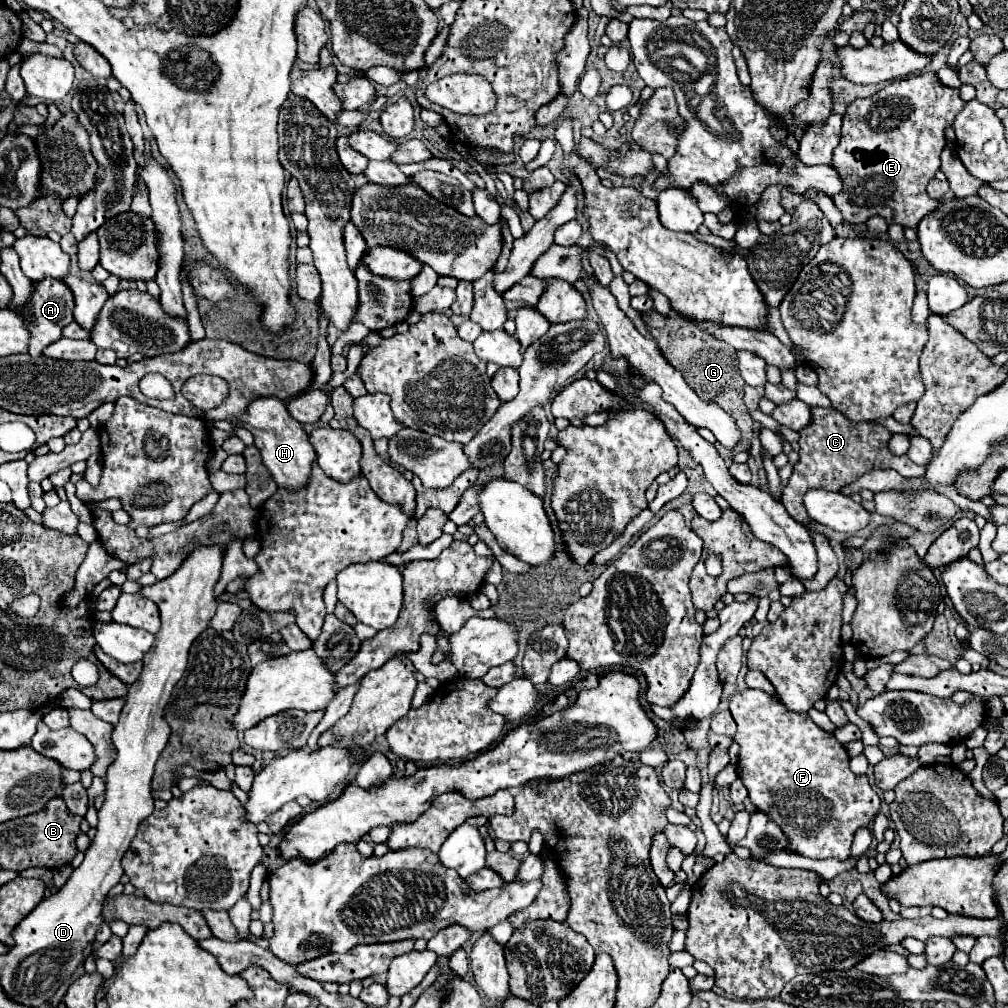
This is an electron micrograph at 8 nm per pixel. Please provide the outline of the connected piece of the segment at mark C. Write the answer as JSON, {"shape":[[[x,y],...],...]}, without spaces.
{"shape":[[[811,406],[811,422],[799,430],[799,462],[793,466],[793,474],[783,488],[783,506],[787,508],[789,516],[809,526],[813,522],[807,516],[807,510],[803,506],[803,494],[811,488],[823,488],[831,492],[839,492],[843,486],[855,482],[865,472],[871,472],[873,468],[893,468],[905,478],[921,476],[925,474],[923,466],[913,464],[905,456],[893,456],[887,448],[891,438],[891,432],[875,422],[847,422],[843,414],[839,414],[835,408],[819,408]]]}

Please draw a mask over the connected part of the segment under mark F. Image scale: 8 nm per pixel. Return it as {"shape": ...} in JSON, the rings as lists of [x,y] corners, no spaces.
{"shape":[[[747,688],[735,696],[729,698],[729,710],[737,722],[737,734],[735,734],[735,742],[739,744],[739,762],[737,762],[737,774],[739,778],[743,780],[743,784],[747,786],[749,790],[749,798],[751,802],[755,804],[757,810],[763,810],[767,814],[771,814],[771,818],[781,826],[781,830],[787,834],[789,842],[791,842],[791,850],[801,854],[801,856],[807,856],[807,858],[817,858],[817,860],[823,860],[823,858],[839,858],[839,860],[845,860],[849,858],[849,848],[851,848],[851,842],[853,842],[853,834],[859,826],[869,826],[875,818],[875,814],[879,812],[879,796],[877,792],[869,786],[869,780],[867,776],[855,776],[851,770],[849,770],[849,754],[845,750],[843,744],[837,742],[837,738],[825,730],[821,730],[811,718],[809,714],[805,712],[789,712],[781,702],[777,702],[773,696],[769,696],[767,692],[763,690],[757,690],[757,688]]]}

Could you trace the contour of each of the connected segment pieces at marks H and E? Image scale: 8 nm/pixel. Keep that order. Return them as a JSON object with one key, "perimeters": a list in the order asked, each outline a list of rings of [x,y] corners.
{"perimeters":[[[[275,396],[255,398],[241,416],[229,418],[229,422],[233,426],[249,430],[255,436],[255,446],[261,452],[261,460],[271,470],[279,488],[299,490],[301,486],[305,486],[311,470],[311,462],[315,460],[315,450],[309,444],[309,436],[303,430],[303,424],[299,424],[295,418],[287,414],[283,400]]],[[[933,72],[915,74],[901,80],[893,80],[883,90],[869,98],[859,98],[847,106],[843,116],[841,142],[833,150],[831,166],[843,180],[843,190],[833,198],[833,204],[839,208],[847,222],[859,224],[867,222],[871,216],[881,216],[887,224],[901,224],[915,228],[919,220],[935,210],[937,200],[929,198],[927,182],[935,176],[941,166],[941,150],[945,148],[943,130],[953,122],[953,118],[963,110],[965,102],[959,98],[959,90],[943,86]]]]}

